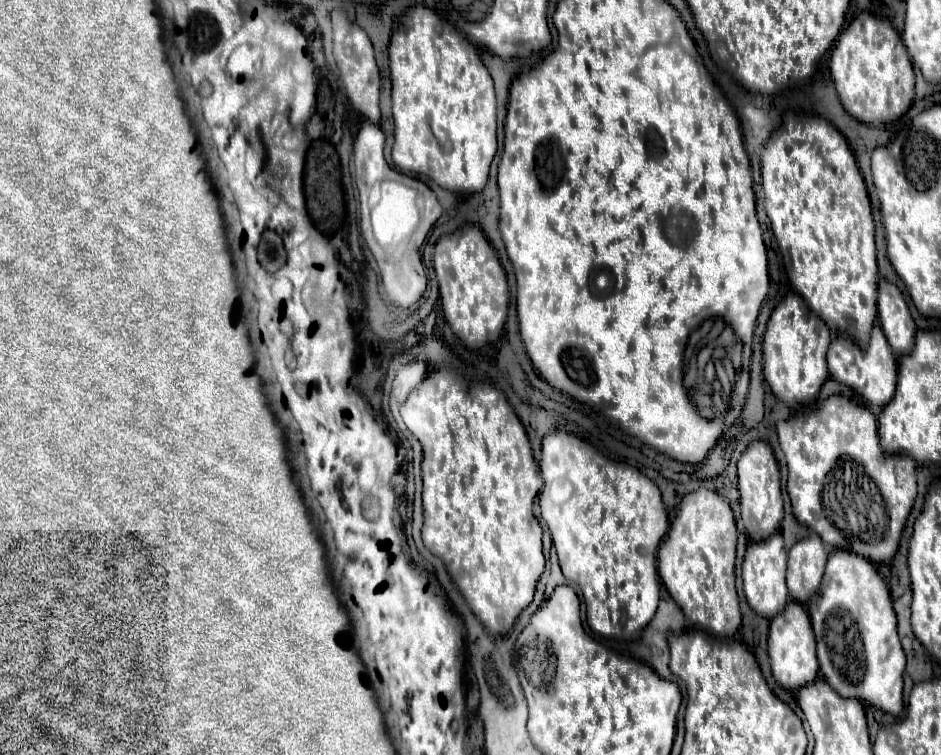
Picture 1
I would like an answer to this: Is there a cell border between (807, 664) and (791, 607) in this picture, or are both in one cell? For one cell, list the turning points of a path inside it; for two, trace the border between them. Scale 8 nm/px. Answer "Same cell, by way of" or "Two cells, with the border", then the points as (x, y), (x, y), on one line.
Same cell, by way of (803, 645)

